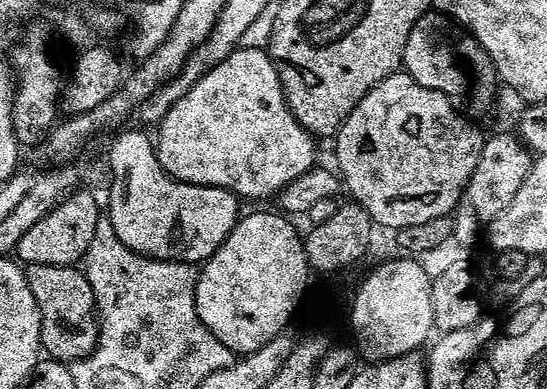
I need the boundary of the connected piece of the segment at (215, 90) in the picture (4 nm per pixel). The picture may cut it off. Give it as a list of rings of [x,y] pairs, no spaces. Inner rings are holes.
[[[241,45],[210,69],[162,117],[155,128],[156,156],[167,175],[199,187],[224,187],[244,199],[279,195],[296,177],[302,177],[317,162],[317,140],[290,113],[276,64],[267,50]]]

